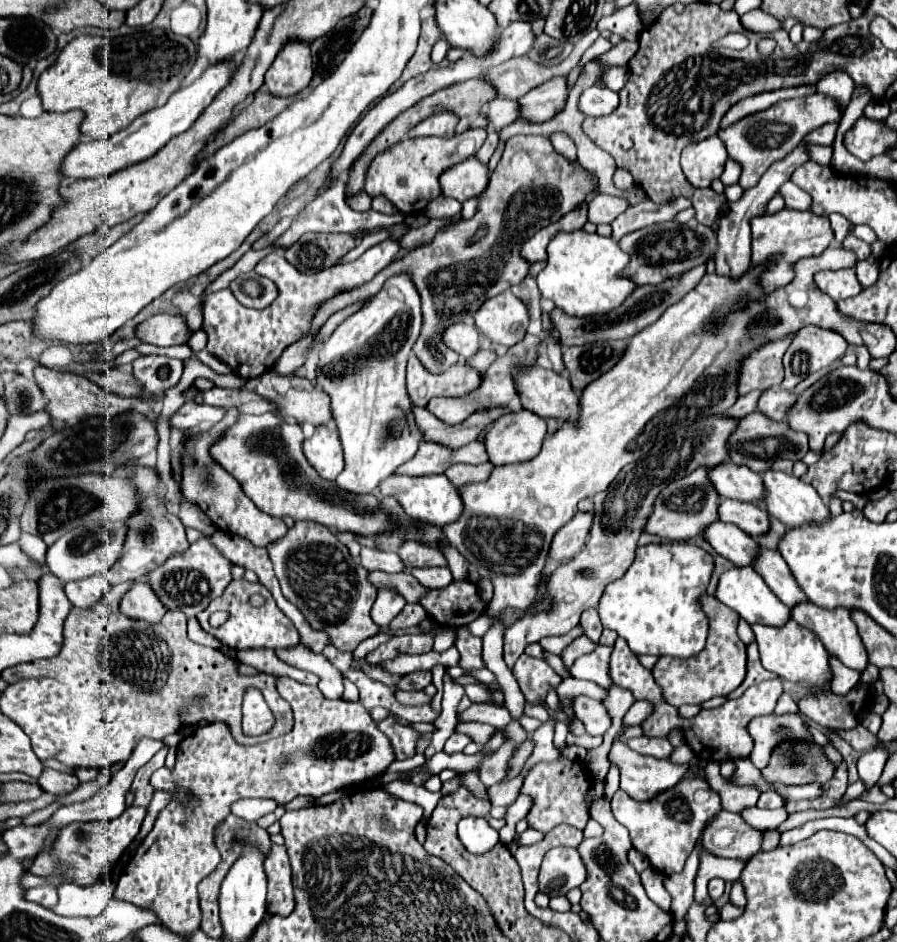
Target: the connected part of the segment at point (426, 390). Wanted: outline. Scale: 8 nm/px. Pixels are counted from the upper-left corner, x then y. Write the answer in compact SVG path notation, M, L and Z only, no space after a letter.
M411 355L407 363L407 391L415 405L425 407L429 399L433 397L463 397L475 391L483 379L483 373L467 365L465 361L459 361L451 365L451 369L435 375L429 373L421 361Z

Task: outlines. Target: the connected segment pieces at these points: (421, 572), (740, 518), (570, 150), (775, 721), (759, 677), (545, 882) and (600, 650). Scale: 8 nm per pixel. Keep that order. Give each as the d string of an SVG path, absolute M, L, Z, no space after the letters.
M423 567L423 569L411 569L411 573L419 579L421 585L429 589L441 589L453 581L451 571L447 567Z
M723 499L719 505L719 519L725 523L733 523L745 533L753 537L761 537L769 533L769 513L755 503L739 503L731 499Z
M553 135L551 143L555 147L555 151L559 155L563 155L565 159L569 159L571 163L577 163L577 153L575 153L575 145L567 135Z
M771 713L765 717L763 715L755 717L751 721L751 725L747 725L747 731L755 743L755 747L749 755L751 763L757 769L763 769L769 761L771 749L785 739L807 739L807 741L811 741L807 731L803 729L803 725L805 725L805 721L795 713L785 713L785 715Z
M751 641L751 643L747 645L747 677L745 677L743 685L739 685L739 687L729 695L729 699L735 699L735 697L743 695L743 693L745 693L751 685L755 685L755 683L761 683L761 681L767 681L767 679L775 679L775 677L777 677L775 673L767 671L767 669L761 665L761 661L759 661L759 649L757 649L755 641Z
M553 847L547 851L539 871L539 891L557 897L585 881L585 865L573 847Z
M597 645L595 651L581 655L573 667L571 667L571 675L575 679L589 679L601 687L609 687L611 685L611 677L609 677L609 655L611 655L613 647L607 645Z

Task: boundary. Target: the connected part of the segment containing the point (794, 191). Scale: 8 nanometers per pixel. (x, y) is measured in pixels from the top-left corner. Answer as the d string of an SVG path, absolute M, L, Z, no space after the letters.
M787 181L779 189L779 195L785 199L785 205L791 209L809 209L811 205L811 195L801 195L801 189L793 181Z

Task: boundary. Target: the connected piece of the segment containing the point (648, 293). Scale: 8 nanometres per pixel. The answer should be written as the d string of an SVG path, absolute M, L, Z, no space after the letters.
M699 265L699 267L693 267L693 271L685 271L683 275L675 275L671 279L665 279L659 285L643 285L637 291L633 291L633 295L619 309L615 309L615 311L607 313L607 315L599 315L595 319L569 317L563 311L553 309L551 319L555 323L557 337L561 339L563 345L583 345L587 341L603 341L603 339L627 339L627 337L635 335L637 331L641 331L643 327L655 323L661 317L661 313L669 305L677 303L685 293L689 293L699 283L699 279L703 275L705 275L705 265Z

